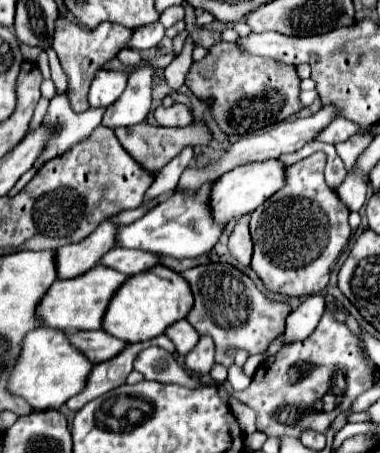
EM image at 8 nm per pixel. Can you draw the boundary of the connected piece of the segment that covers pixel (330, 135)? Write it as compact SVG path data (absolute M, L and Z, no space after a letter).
M339 118L339 120L333 120L323 132L321 136L315 136L313 140L319 140L319 142L343 142L347 138L351 138L355 132L359 132L361 126L351 122L351 120L345 120L345 118Z

